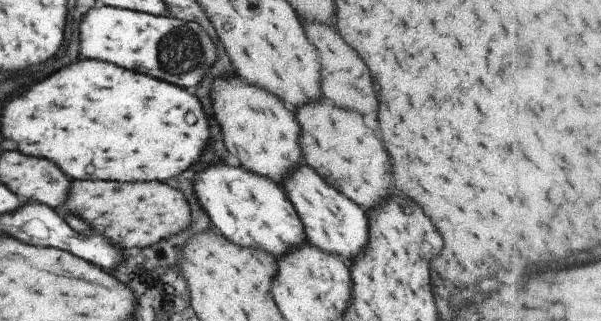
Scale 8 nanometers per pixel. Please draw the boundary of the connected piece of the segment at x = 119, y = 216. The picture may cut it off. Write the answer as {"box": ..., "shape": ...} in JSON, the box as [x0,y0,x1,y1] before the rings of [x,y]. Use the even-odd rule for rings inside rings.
{"box":[64,180,190,249],"shape":[[[74,180],[74,186],[70,184],[68,200],[64,202],[64,208],[68,214],[74,214],[82,218],[98,236],[104,236],[108,244],[112,242],[116,248],[132,249],[144,248],[150,244],[156,244],[158,240],[168,240],[172,234],[184,234],[190,224],[190,212],[188,202],[184,200],[184,194],[170,188],[168,184],[160,182],[132,182],[132,184],[118,184],[118,182],[80,182]]]}

